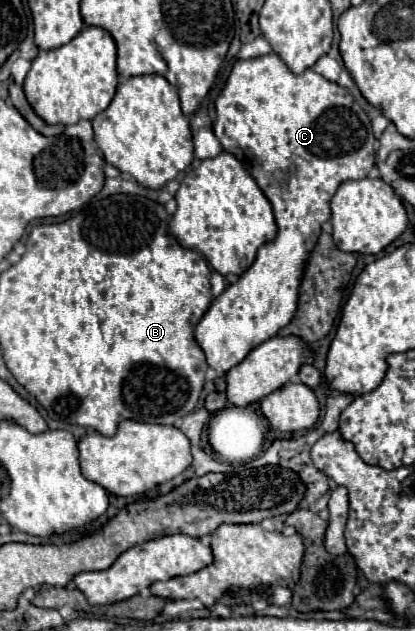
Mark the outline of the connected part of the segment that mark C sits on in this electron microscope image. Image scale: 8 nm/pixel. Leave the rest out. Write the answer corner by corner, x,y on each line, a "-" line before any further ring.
267,53
245,61
239,59
233,65
223,91
215,99
215,113
215,137
219,139
223,151
239,159
257,181
273,207
277,223
277,237
257,251
255,263
239,277
237,283
229,285
211,303
211,307
195,327
195,339
205,351
209,367
213,367
217,371
217,377
223,379
225,373
239,361
243,361
251,349
275,337
277,331
293,319
305,265
311,257
313,247
317,245
321,225
331,217
329,201
341,181
365,179
369,175
371,167
375,165
375,137
371,133
369,117
343,87
327,81
325,77
319,77
319,73
315,73
313,69
307,69
301,75
291,73
277,53

